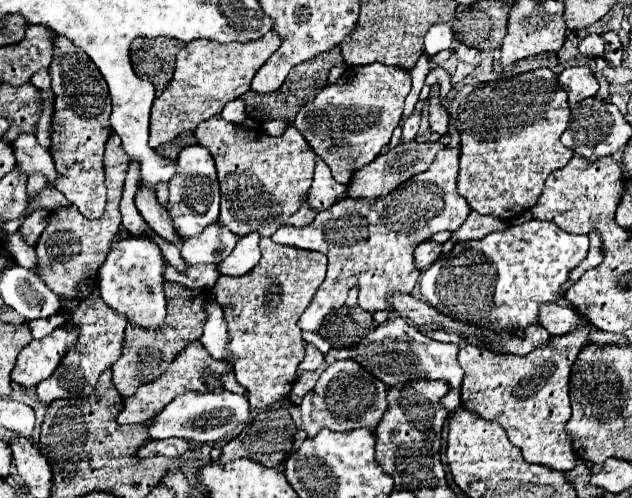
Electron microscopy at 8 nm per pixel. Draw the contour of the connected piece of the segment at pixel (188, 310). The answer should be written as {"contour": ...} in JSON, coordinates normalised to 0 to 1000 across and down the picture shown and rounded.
{"contour":[[[278,566],[259,570],[259,594],[266,606],[266,631],[256,655],[250,659],[225,659],[215,651],[203,651],[196,667],[196,695],[193,715],[180,727],[177,751],[180,751],[180,775],[184,783],[199,799],[215,787],[222,771],[247,763],[269,731],[269,723],[278,719],[278,711],[301,687],[313,683],[320,675],[320,659],[326,651],[326,606],[332,602],[329,582],[304,582]]]}

